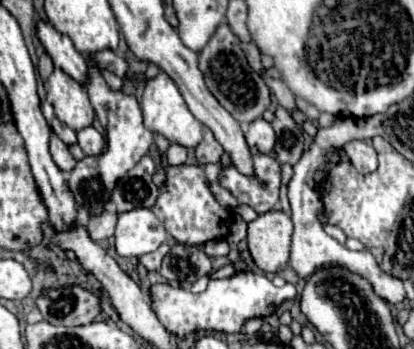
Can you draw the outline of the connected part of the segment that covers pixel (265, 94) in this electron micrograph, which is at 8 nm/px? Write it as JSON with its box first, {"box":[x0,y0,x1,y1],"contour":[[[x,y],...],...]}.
{"box":[200,22,270,124],"contour":[[[222,22],[214,36],[208,40],[208,44],[200,52],[200,70],[204,74],[208,90],[214,94],[214,98],[240,122],[250,124],[252,120],[260,118],[262,112],[270,106],[270,90],[260,74],[254,70],[248,70],[246,56],[238,44],[238,38],[230,30],[226,22]]]}

